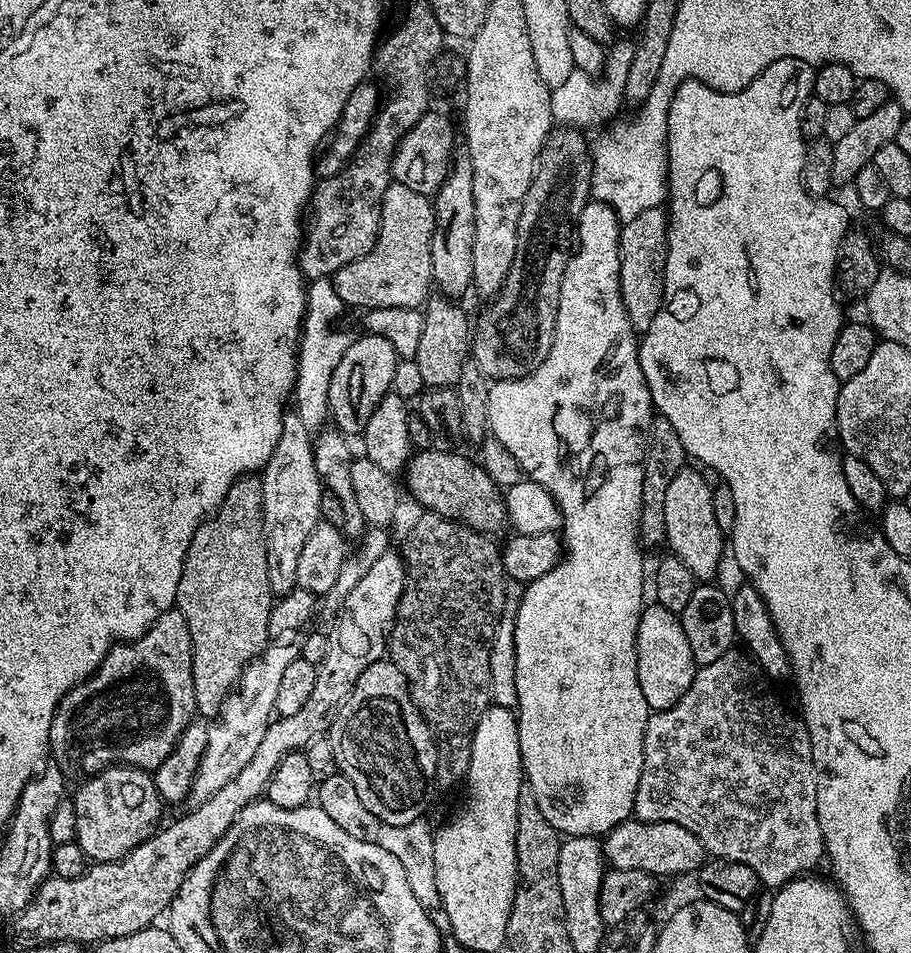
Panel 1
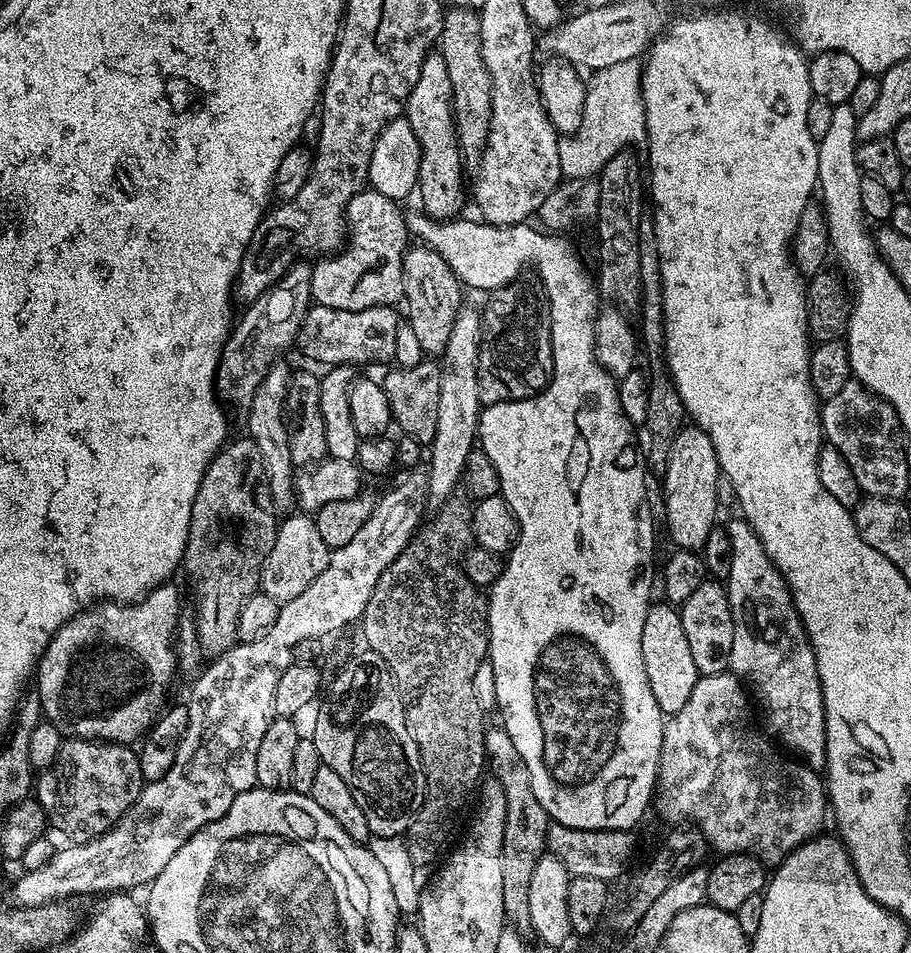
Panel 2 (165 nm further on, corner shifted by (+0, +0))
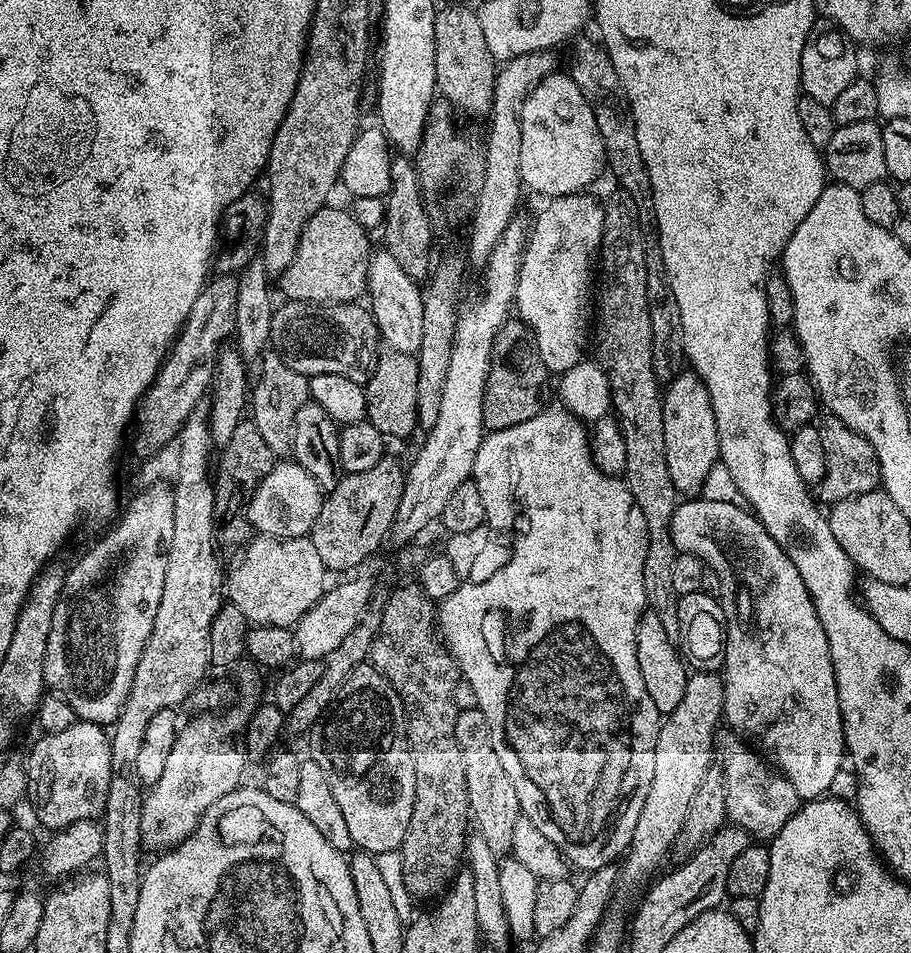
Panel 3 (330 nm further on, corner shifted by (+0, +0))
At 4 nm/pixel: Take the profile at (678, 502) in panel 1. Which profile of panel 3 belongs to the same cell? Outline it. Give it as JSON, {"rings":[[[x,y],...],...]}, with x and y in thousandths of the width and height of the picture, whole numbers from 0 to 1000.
{"rings":[[[749,388],[741,397],[732,400],[727,419],[731,493],[735,493],[735,506],[740,506],[743,517],[767,517],[775,506],[775,499],[790,483],[790,461],[779,413],[763,390]]]}

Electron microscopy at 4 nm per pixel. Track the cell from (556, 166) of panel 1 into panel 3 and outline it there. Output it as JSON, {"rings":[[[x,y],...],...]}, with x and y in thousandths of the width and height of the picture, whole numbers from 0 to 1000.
{"rings":[[[559,334],[547,346],[540,360],[540,375],[538,376],[538,392],[531,408],[531,447],[536,453],[555,451],[555,447],[569,447],[569,443],[577,443],[586,439],[586,434],[598,431],[597,414],[602,411],[604,391],[588,366],[588,358],[584,356],[584,348],[575,337],[570,334]]]}

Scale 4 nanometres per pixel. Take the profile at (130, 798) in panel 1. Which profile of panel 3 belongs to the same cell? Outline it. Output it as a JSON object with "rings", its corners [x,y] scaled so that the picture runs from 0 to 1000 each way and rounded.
{"rings":[[[85,754],[83,759],[72,762],[72,766],[64,766],[45,771],[45,776],[31,789],[31,802],[29,801],[29,813],[31,816],[31,831],[35,844],[40,847],[40,856],[56,871],[75,869],[78,865],[85,865],[91,860],[105,860],[113,853],[116,842],[119,841],[119,830],[121,829],[121,816],[123,815],[123,779],[120,769],[111,761],[101,760],[98,756]]]}

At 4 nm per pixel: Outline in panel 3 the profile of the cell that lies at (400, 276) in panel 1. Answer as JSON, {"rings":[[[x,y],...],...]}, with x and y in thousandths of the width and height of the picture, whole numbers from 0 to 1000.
{"rings":[[[350,218],[336,233],[329,247],[323,275],[305,291],[316,317],[345,319],[384,319],[394,316],[404,304],[404,248],[394,230],[383,219]]]}

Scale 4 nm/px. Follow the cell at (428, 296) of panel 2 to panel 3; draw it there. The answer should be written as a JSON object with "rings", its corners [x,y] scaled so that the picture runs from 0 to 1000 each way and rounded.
{"rings":[[[439,162],[430,169],[430,190],[428,199],[422,211],[423,225],[419,228],[422,234],[420,259],[458,296],[471,293],[474,273],[474,243],[476,236],[470,230],[470,221],[465,218],[465,210],[461,206],[461,192],[457,186],[457,173],[447,163]]]}

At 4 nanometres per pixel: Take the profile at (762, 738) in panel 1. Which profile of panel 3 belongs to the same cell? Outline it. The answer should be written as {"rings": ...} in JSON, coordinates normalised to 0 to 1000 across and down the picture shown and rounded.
{"rings":[[[802,775],[797,778],[795,786],[791,789],[789,786],[788,789],[797,825],[796,857],[807,868],[820,873],[822,878],[834,884],[846,882],[847,878],[854,875],[854,871],[858,871],[858,867],[863,867],[863,863],[867,863],[870,854],[878,849],[879,837],[872,829],[872,825],[867,825],[865,817],[856,813],[833,788],[827,787],[811,775]]]}

